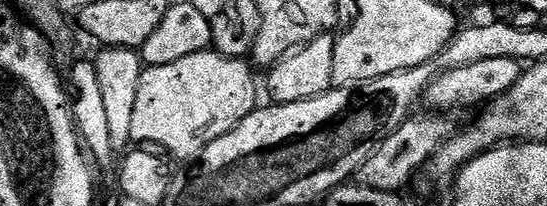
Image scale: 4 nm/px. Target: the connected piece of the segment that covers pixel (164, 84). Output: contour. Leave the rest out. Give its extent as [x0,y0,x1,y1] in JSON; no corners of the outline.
[130,51,257,161]

